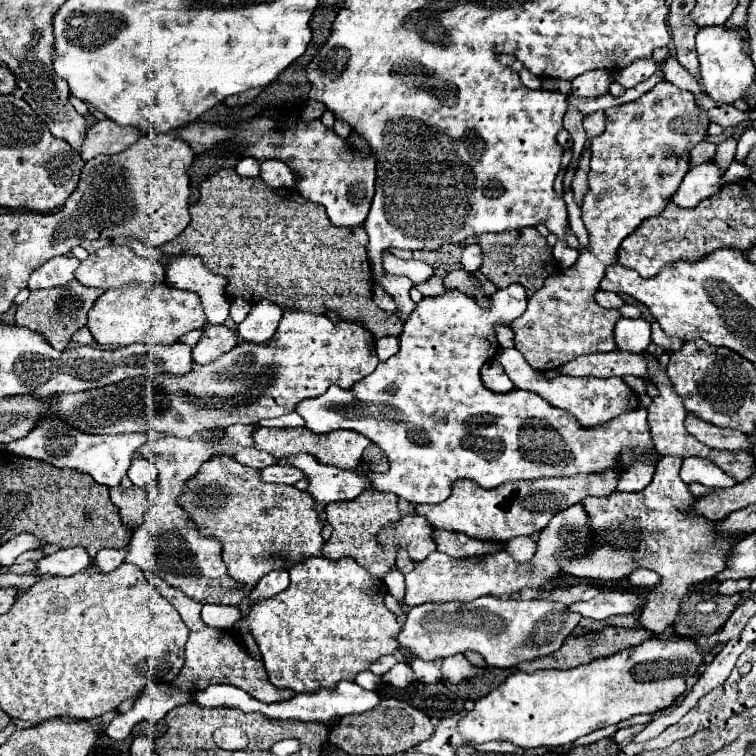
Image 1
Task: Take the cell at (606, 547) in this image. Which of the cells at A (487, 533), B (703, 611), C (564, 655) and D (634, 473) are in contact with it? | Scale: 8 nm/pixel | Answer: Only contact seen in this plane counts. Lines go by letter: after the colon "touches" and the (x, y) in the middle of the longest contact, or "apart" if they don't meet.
A: touches (598, 496)
B: touches (681, 602)
C: touches (648, 629)
D: touches (633, 491)

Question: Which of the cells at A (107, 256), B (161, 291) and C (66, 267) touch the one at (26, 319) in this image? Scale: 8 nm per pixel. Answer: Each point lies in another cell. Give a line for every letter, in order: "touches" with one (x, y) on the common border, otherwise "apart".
A: touches (87, 286)
B: touches (92, 306)
C: touches (53, 288)

